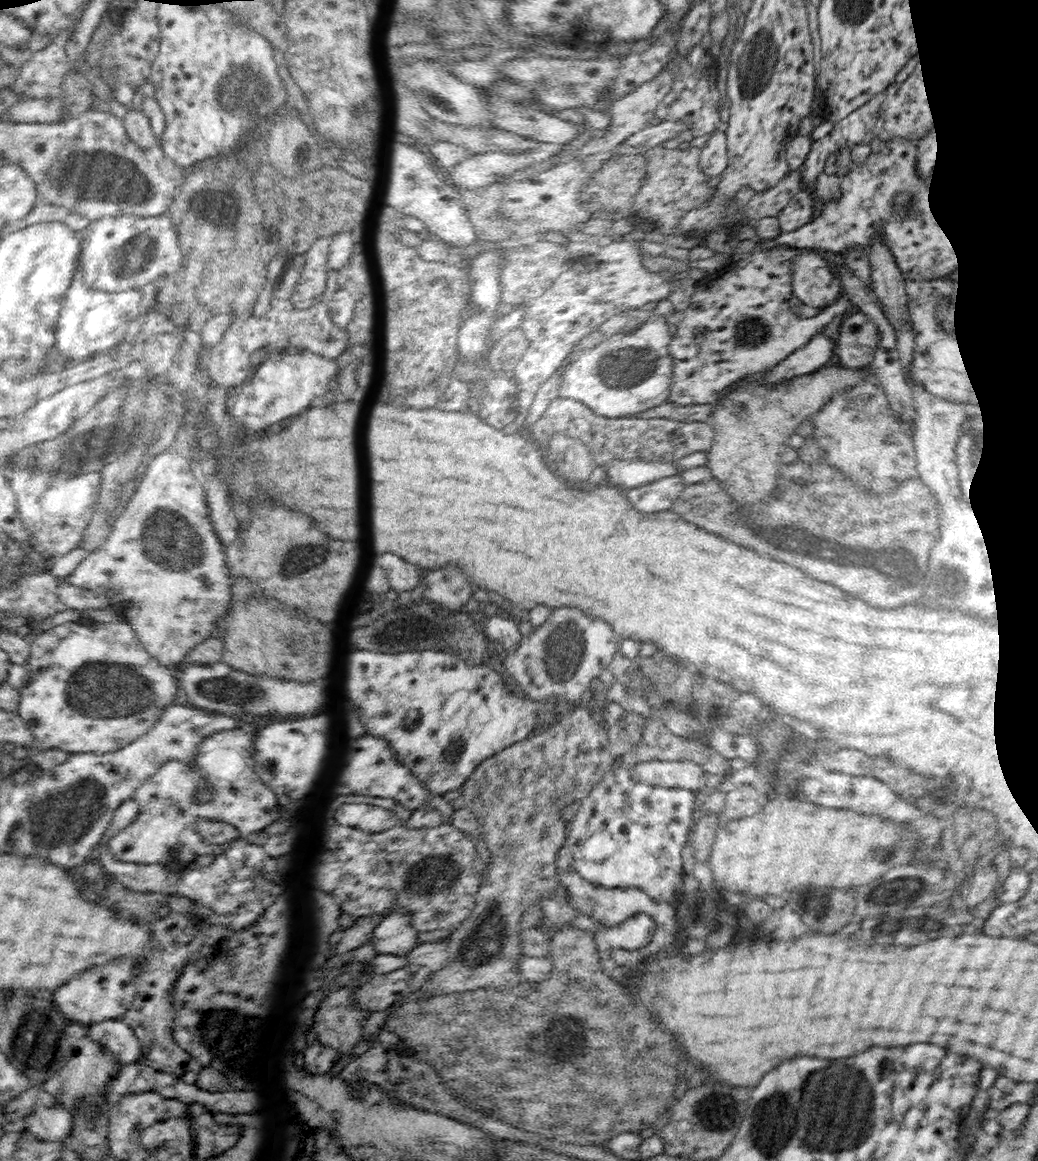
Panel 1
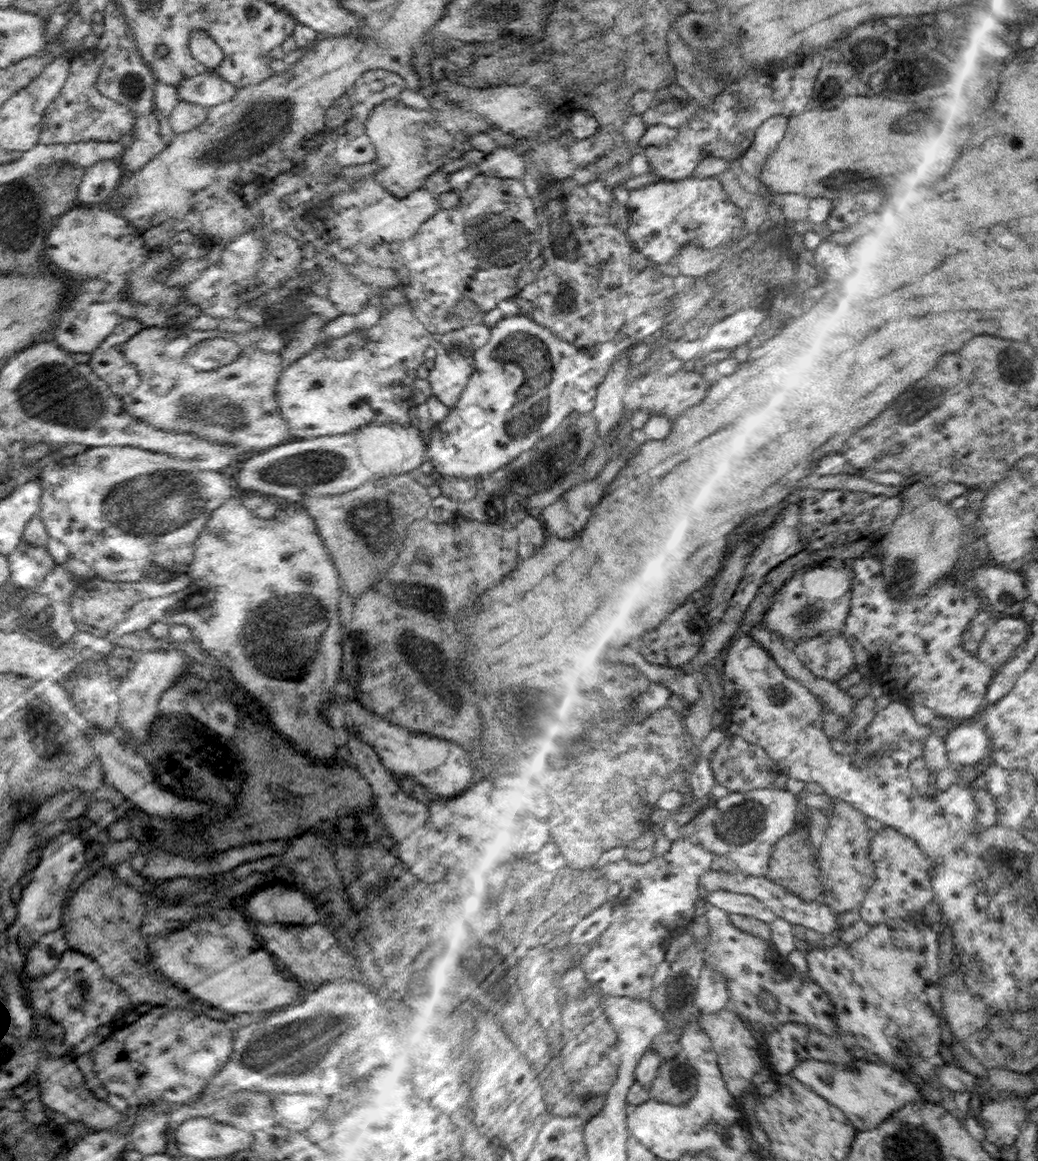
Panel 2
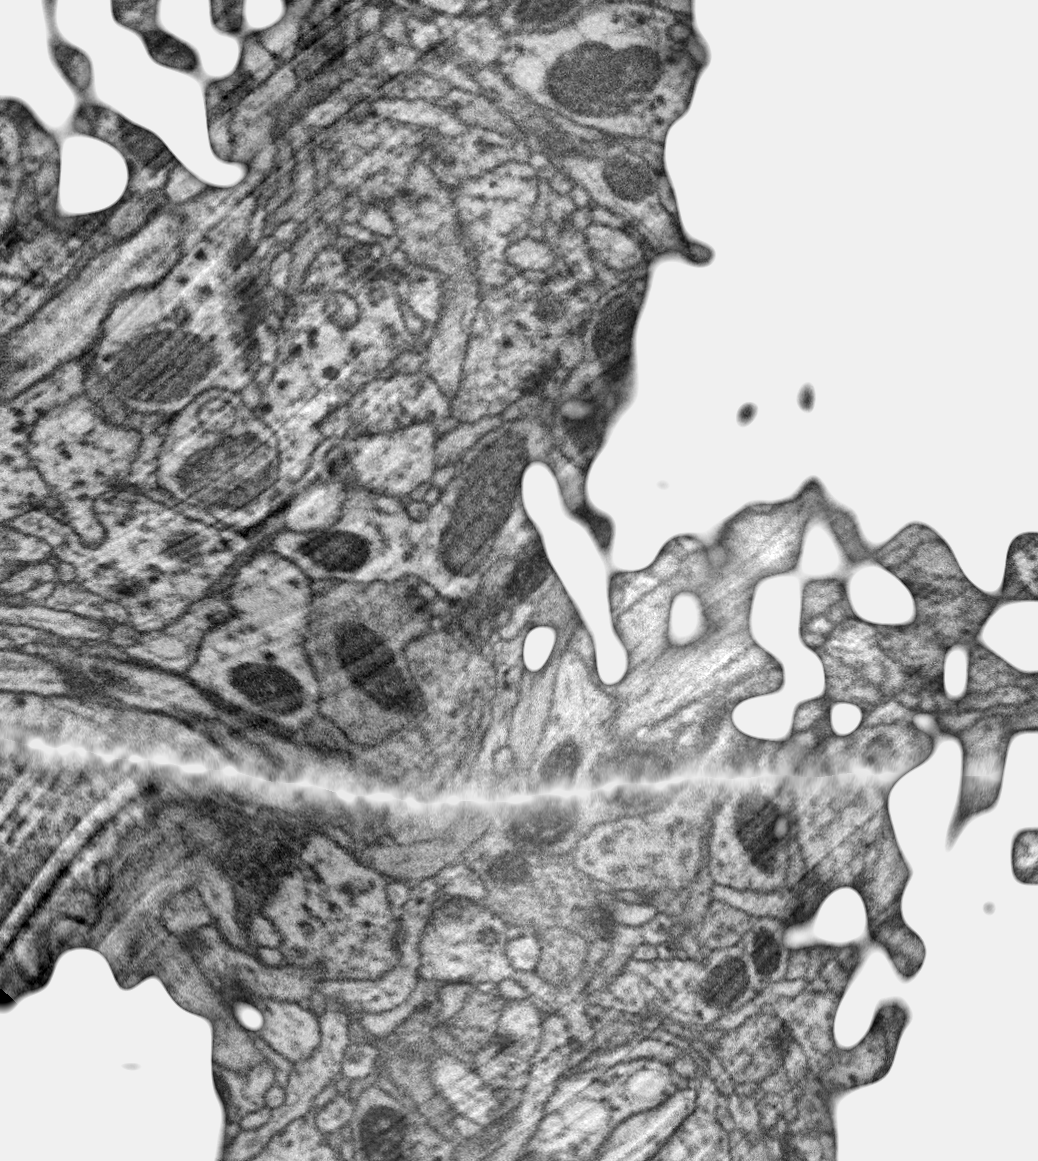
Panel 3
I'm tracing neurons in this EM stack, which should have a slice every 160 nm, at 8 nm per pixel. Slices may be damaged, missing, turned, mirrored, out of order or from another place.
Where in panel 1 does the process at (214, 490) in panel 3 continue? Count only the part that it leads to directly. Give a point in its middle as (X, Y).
(165, 833)

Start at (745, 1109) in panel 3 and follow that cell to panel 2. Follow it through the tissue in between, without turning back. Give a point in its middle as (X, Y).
(730, 903)

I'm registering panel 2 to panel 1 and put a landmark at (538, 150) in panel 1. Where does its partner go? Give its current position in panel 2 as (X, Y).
(761, 908)

